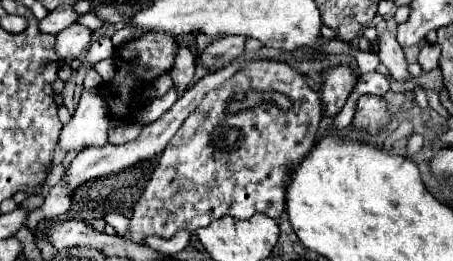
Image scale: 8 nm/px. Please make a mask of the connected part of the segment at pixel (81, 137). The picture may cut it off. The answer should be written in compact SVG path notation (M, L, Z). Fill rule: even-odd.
M99 88L85 90L75 114L67 124L63 124L59 136L59 148L69 152L81 152L85 148L103 148L107 140L107 104L99 96Z

